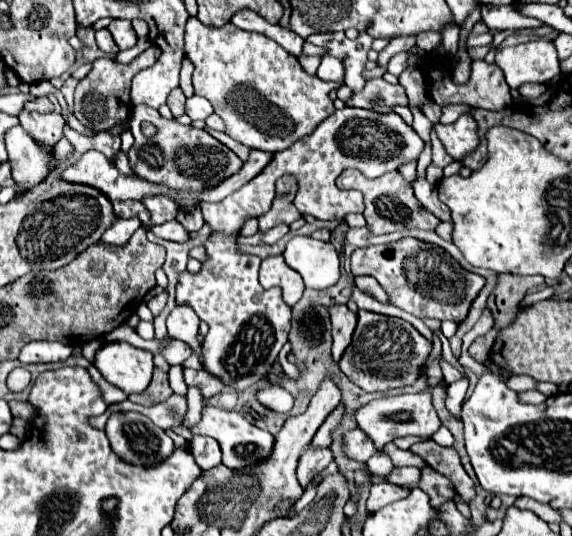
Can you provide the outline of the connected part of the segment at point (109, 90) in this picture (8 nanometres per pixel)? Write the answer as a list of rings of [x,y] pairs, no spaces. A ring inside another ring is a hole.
[[[151,45],[145,49],[139,57],[135,57],[131,63],[119,63],[113,57],[101,57],[93,61],[93,69],[79,81],[75,89],[75,103],[73,103],[73,115],[85,125],[95,131],[107,131],[115,123],[127,119],[131,115],[131,101],[129,101],[129,87],[131,79],[137,71],[153,67],[159,59],[161,49],[157,45]]]

